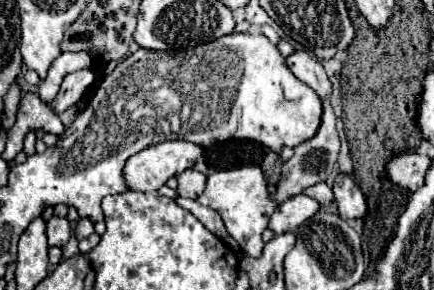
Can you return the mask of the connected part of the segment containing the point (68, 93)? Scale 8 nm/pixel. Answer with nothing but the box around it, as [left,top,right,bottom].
[51,69,95,113]

